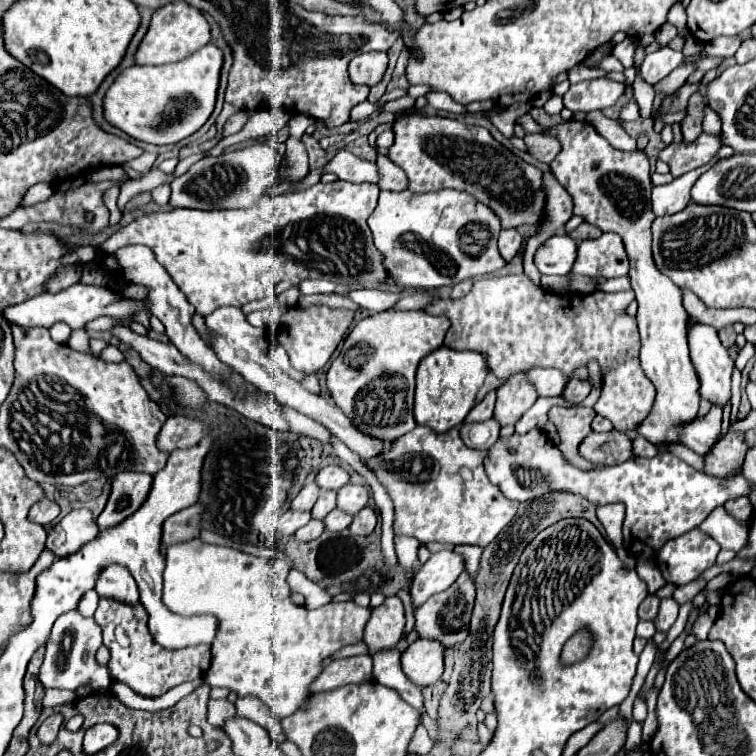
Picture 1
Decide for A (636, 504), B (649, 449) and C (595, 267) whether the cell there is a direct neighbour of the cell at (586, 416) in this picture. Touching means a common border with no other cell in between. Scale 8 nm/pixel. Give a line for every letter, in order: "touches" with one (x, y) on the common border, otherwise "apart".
A: touches (571, 462)
B: apart
C: apart

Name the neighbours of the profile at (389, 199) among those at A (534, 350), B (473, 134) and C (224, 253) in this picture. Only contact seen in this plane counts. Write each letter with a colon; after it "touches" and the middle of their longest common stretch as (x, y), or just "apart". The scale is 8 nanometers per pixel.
A: touches (485, 276)
B: touches (466, 192)
C: touches (373, 242)

